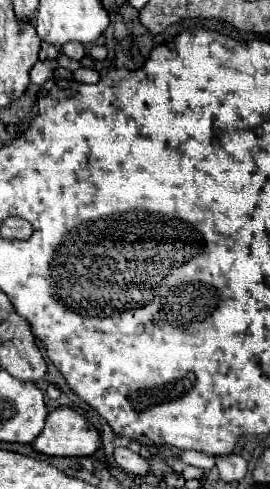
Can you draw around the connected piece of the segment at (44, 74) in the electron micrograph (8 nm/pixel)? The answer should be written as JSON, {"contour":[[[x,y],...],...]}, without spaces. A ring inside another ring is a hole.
{"contour":[[[51,60],[51,62],[37,62],[35,68],[31,70],[31,82],[41,86],[45,84],[51,76],[53,76],[53,70],[57,68],[57,60]]]}

